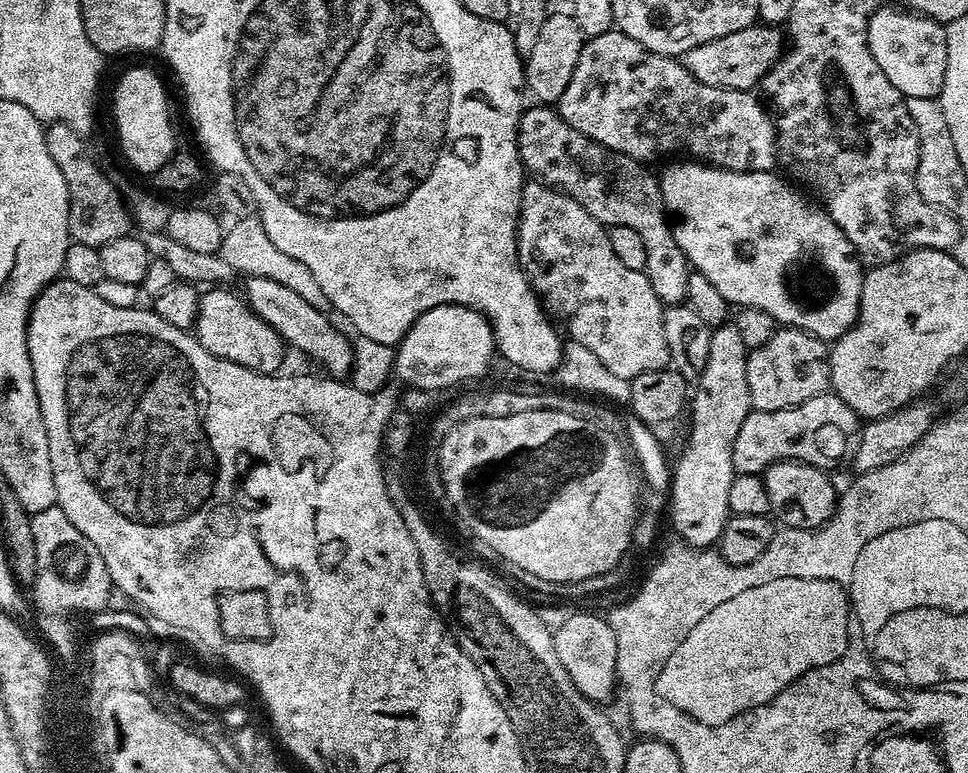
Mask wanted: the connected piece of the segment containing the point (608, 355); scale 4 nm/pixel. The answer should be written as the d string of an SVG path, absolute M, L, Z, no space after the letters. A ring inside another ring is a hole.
M535 178L529 179L525 183L520 203L516 249L520 255L520 266L528 273L532 288L545 309L557 321L565 320L568 323L568 336L590 350L607 370L618 374L619 378L631 381L638 374L646 374L646 370L669 367L666 338L662 334L665 305L660 303L658 294L654 294L654 286L650 286L648 273L629 270L614 255L614 250L610 247L608 228L599 224L582 205L574 202L574 198L551 184Z

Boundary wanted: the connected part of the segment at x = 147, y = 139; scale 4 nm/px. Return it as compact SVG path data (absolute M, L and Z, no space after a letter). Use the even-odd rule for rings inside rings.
M128 68L121 74L112 92L112 116L116 119L120 148L138 171L153 174L177 151L176 132L168 117L168 96L163 82L150 69Z

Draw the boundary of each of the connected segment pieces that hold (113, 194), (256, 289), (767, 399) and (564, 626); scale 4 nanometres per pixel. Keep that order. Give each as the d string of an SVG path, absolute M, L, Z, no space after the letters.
M52 122L44 129L46 150L50 150L50 158L62 170L62 178L66 178L68 191L68 235L77 244L101 248L106 242L114 242L114 238L129 235L130 209L121 189L96 165L92 152L87 148L85 137L80 136L73 128Z
M244 276L242 295L247 300L254 314L265 320L270 327L284 339L289 349L297 348L304 356L309 356L316 364L325 368L327 375L332 378L344 378L353 371L356 363L356 350L353 341L348 340L344 332L339 332L328 321L328 312L310 306L302 294L290 290L290 286L282 286L282 282L274 282L274 278L261 276Z
M777 327L766 346L751 349L746 362L746 382L750 386L750 402L758 412L786 410L829 391L828 353L825 341L806 334L800 328Z
M576 612L568 616L560 625L555 625L552 633L554 654L558 654L558 662L570 674L570 682L578 686L578 690L588 700L605 702L618 688L616 663L618 662L618 642L616 635L603 615L595 616L592 612Z

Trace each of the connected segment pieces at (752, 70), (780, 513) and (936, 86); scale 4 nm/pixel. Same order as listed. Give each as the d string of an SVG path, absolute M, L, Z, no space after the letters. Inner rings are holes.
M757 22L748 28L734 30L734 34L714 38L714 42L702 42L702 46L694 46L694 50L684 53L682 63L693 78L706 86L747 92L759 85L760 79L779 62L785 51L785 33L779 27Z
M777 460L764 469L762 479L766 486L766 498L770 498L771 515L785 528L813 529L823 526L832 517L838 499L838 488L832 485L828 474L823 468L797 460Z
M880 8L868 17L868 45L870 54L874 54L874 62L882 66L882 74L890 78L890 82L905 98L939 97L942 82L946 78L946 34L947 27L939 20L932 20L929 16L919 15L911 10L900 8Z

